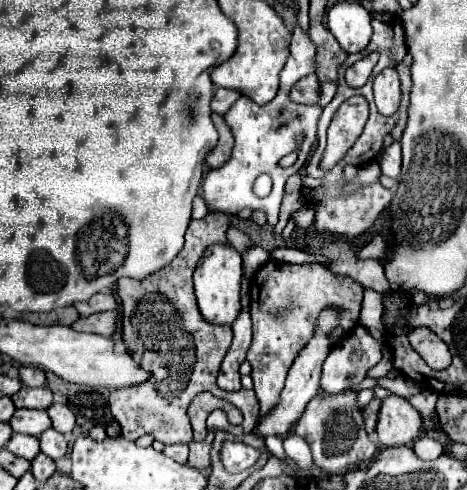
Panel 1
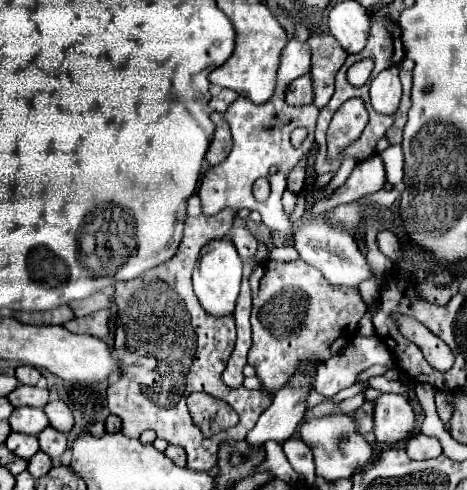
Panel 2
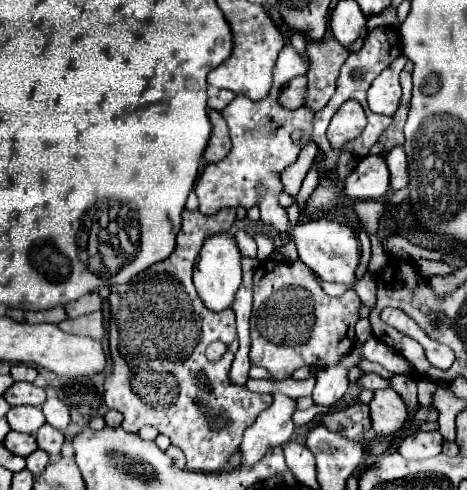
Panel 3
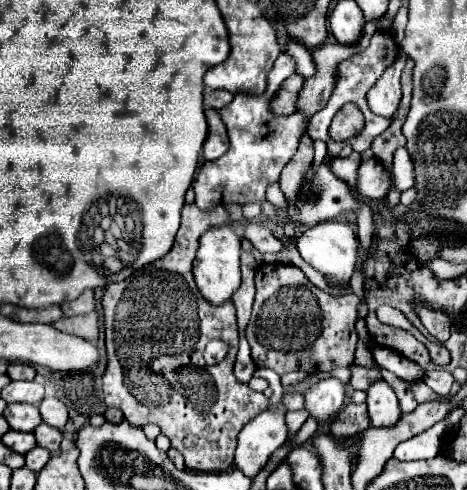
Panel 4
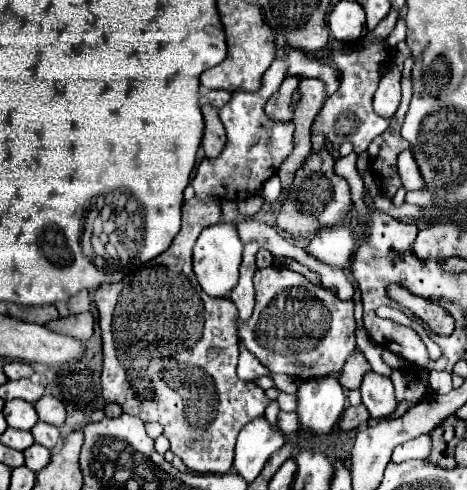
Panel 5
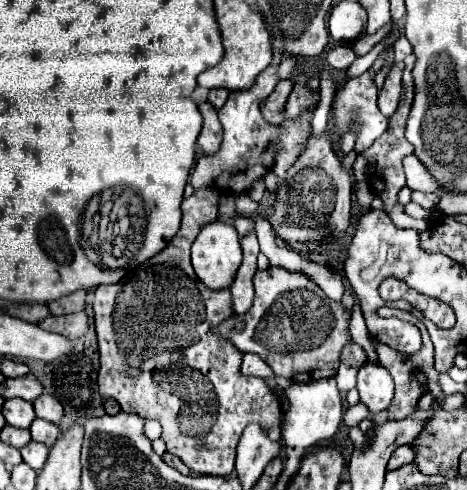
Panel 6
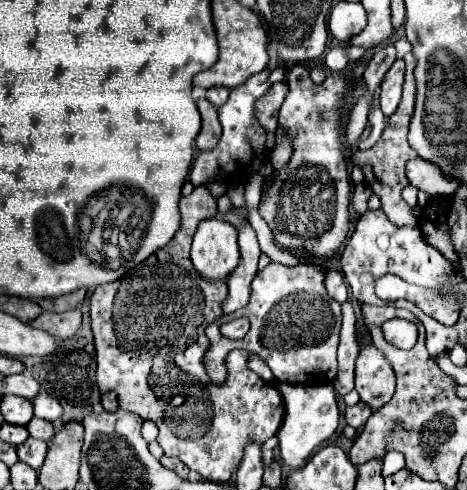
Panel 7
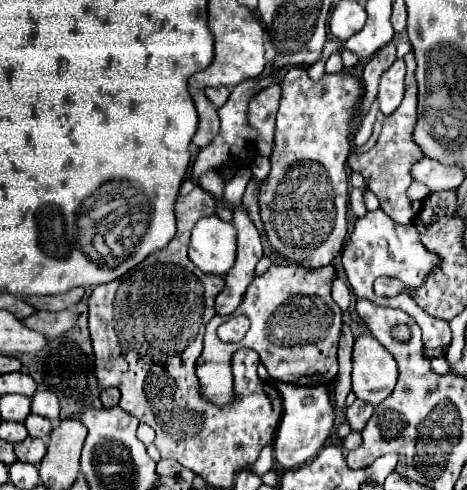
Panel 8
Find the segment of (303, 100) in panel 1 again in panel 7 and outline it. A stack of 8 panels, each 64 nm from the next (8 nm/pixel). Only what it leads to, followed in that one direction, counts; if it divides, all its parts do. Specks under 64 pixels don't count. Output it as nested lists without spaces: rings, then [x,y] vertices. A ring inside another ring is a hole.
[[[278,82],[264,96],[260,96],[260,100],[256,100],[256,104],[254,104],[256,120],[268,132],[268,136],[266,136],[268,150],[272,150],[276,144],[276,126],[278,126],[276,118],[278,118],[278,110],[280,110],[280,104],[282,104],[286,92],[288,92],[288,86],[284,82]]]

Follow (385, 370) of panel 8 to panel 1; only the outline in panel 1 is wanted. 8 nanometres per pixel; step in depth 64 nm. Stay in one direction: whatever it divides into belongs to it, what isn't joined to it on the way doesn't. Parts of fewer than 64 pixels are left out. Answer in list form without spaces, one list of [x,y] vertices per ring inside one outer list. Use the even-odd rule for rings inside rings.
[[[386,396],[378,412],[378,440],[382,446],[406,446],[412,444],[420,434],[422,418],[420,412],[400,396]]]

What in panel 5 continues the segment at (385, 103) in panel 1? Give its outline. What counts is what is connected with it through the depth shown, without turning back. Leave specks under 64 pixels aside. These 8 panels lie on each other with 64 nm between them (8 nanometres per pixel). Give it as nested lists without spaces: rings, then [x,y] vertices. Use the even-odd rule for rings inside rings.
[[[392,66],[384,78],[380,80],[380,86],[374,94],[374,110],[384,116],[392,118],[394,112],[398,110],[400,104],[400,76],[402,76],[402,66]]]

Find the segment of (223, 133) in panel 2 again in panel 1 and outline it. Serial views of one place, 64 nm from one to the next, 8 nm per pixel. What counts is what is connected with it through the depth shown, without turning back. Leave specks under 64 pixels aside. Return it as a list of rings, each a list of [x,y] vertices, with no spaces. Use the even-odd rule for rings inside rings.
[[[212,114],[212,120],[214,120],[214,126],[216,126],[220,138],[218,138],[218,144],[212,148],[212,152],[208,154],[206,164],[210,168],[220,168],[230,158],[230,152],[232,152],[232,146],[234,146],[234,138],[232,138],[232,132],[230,132],[228,124],[224,122],[224,118],[220,114]]]

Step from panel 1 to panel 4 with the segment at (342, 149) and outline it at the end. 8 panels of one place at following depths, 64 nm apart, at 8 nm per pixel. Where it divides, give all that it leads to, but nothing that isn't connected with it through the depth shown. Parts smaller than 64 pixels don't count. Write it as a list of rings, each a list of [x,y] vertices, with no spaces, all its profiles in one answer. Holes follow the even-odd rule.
[[[346,104],[344,108],[338,110],[330,124],[330,136],[332,140],[346,142],[352,136],[356,136],[364,126],[364,116],[354,104]]]

